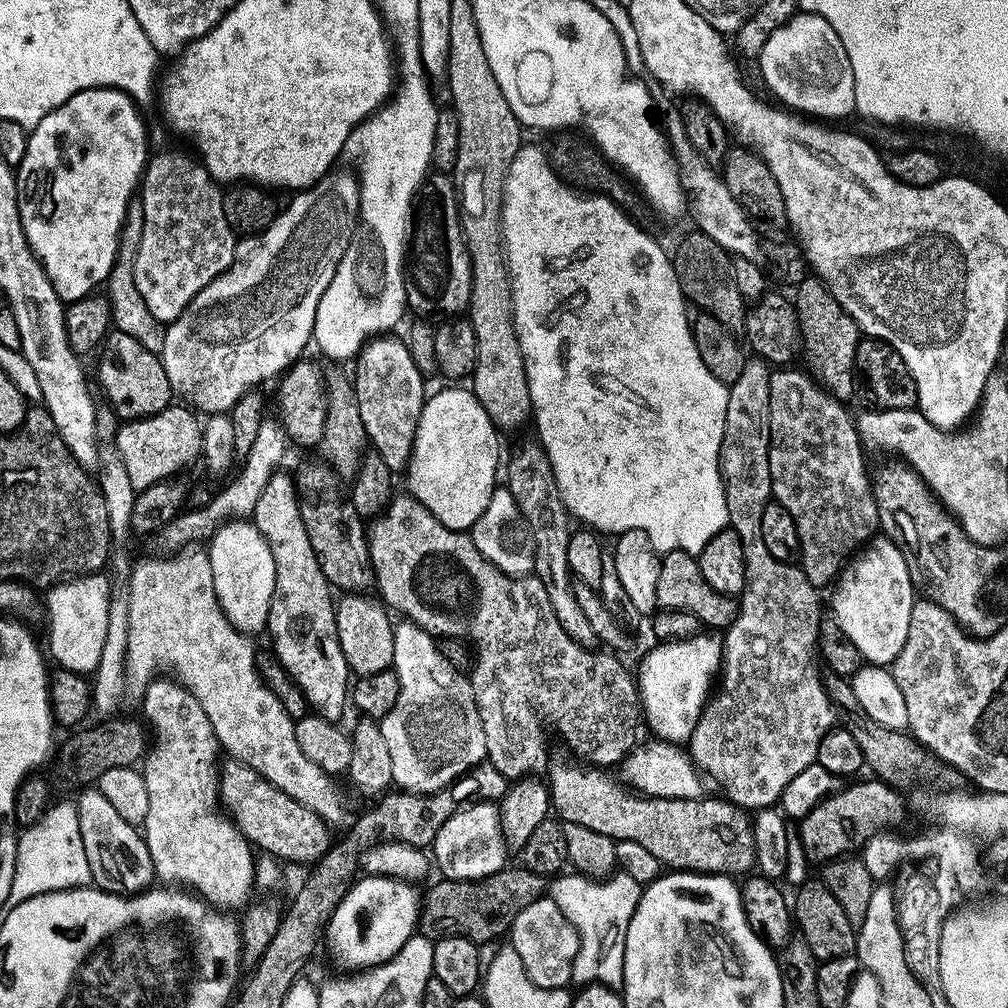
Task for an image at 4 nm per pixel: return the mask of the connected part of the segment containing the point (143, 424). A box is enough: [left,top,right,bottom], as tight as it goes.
[114,406,204,490]

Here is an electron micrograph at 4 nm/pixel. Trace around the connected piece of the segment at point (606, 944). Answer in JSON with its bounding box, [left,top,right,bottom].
[550,870,642,989]

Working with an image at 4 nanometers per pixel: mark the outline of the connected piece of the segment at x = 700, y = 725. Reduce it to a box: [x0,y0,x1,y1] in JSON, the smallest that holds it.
[686,358,838,810]

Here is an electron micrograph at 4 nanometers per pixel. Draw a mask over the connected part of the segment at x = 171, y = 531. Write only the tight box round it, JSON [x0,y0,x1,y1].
[158,417,288,552]

